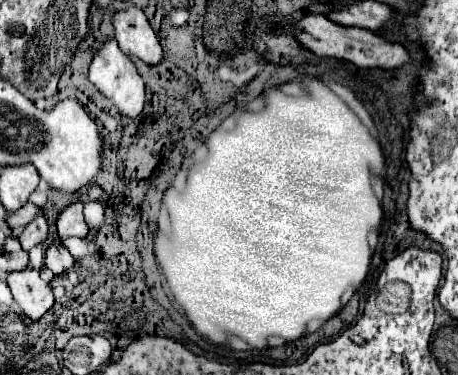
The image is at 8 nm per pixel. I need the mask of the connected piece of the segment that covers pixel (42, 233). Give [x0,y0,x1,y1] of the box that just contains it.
[19,213,47,251]

